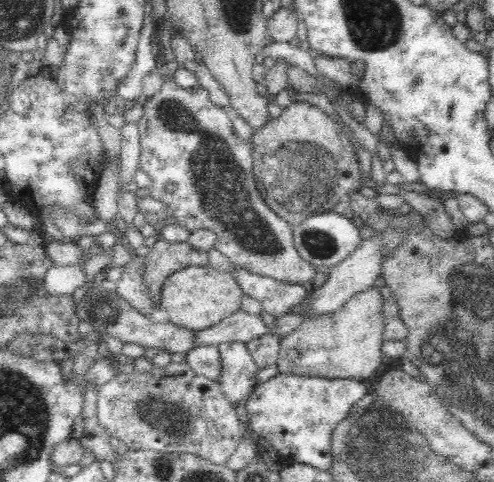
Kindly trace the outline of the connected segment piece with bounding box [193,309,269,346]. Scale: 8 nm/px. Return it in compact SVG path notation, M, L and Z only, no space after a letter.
M240 309L210 328L195 331L193 339L195 346L216 346L222 343L247 343L268 332L260 315L250 315Z

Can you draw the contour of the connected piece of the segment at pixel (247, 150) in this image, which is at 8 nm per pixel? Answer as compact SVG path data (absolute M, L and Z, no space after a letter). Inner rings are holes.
M173 76L164 77L162 89L160 92L149 98L146 104L144 104L142 118L137 122L139 142L141 146L139 168L146 172L150 177L149 196L158 201L162 201L162 203L166 205L166 216L172 216L175 218L174 223L188 229L189 232L198 229L208 229L216 234L217 245L215 249L219 250L221 254L227 257L227 259L232 262L232 264L235 264L235 266L245 268L248 272L253 272L254 274L268 276L280 282L301 284L309 288L318 269L307 260L304 260L297 253L297 250L294 247L292 226L287 220L280 218L265 203L265 200L259 193L259 187L255 185L254 175L252 174L251 144L243 141L242 138L237 135L234 127L232 127L232 122L233 117L226 114L224 108L217 107L212 103L207 90L204 90L201 87L184 89L176 84ZM168 182L175 185L176 190L174 190L174 192L166 192L166 184L168 184Z

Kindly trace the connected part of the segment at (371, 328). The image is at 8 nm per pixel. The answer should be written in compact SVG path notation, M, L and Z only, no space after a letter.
M378 287L367 288L352 296L336 312L304 318L295 330L279 340L279 372L326 379L352 378L362 381L370 378L385 360L381 354L386 321L382 317L382 302L384 299Z

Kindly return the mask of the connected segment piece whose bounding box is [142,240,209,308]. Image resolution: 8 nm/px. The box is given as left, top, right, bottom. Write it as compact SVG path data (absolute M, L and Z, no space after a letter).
M158 240L149 250L144 253L144 274L142 283L148 287L152 303L159 307L160 293L164 280L173 272L188 266L203 267L209 264L208 253L201 251L187 242L167 242Z

